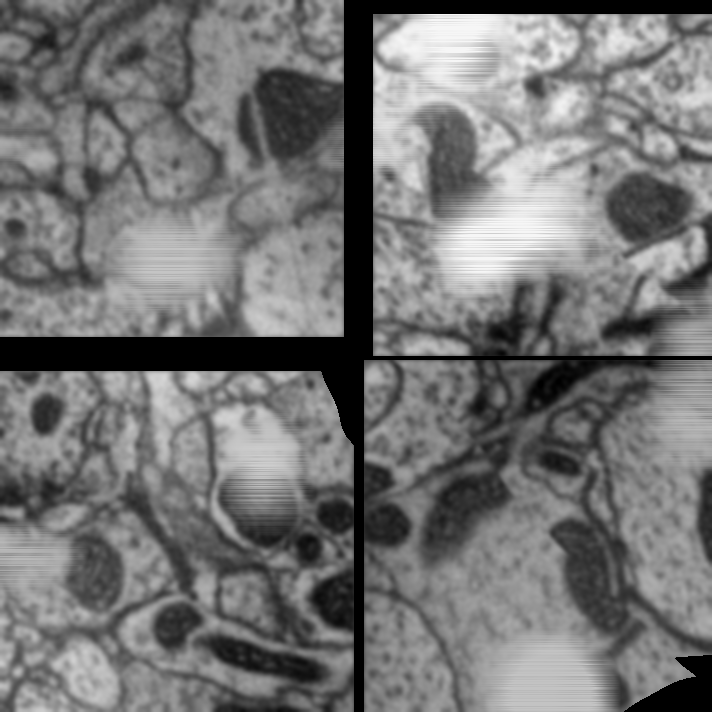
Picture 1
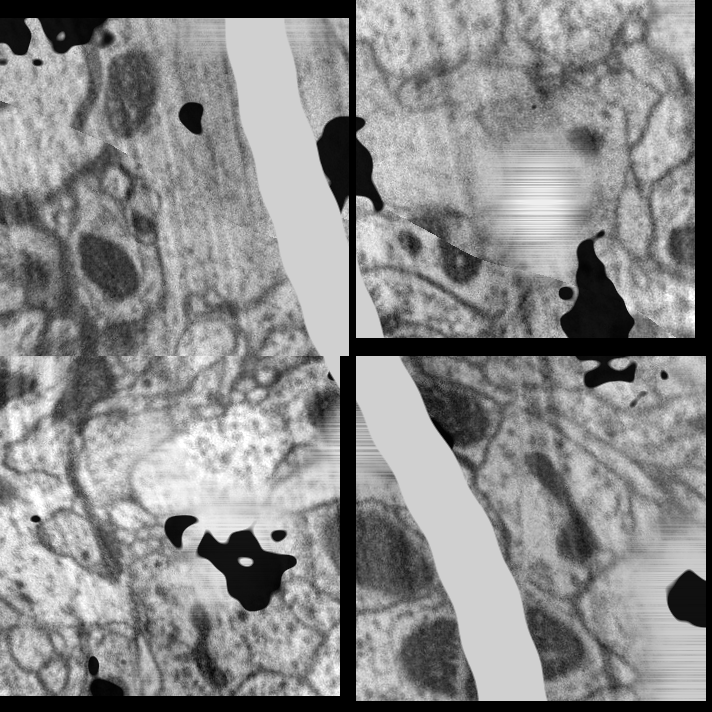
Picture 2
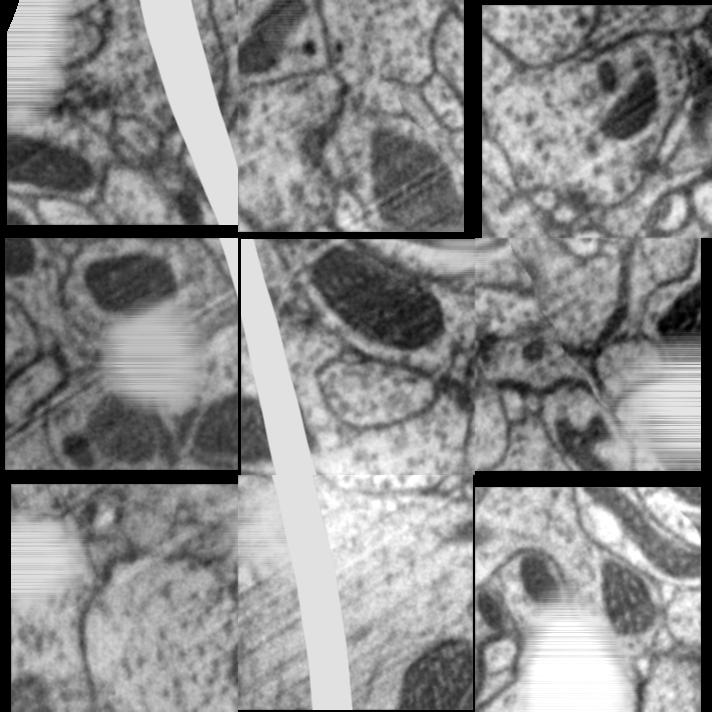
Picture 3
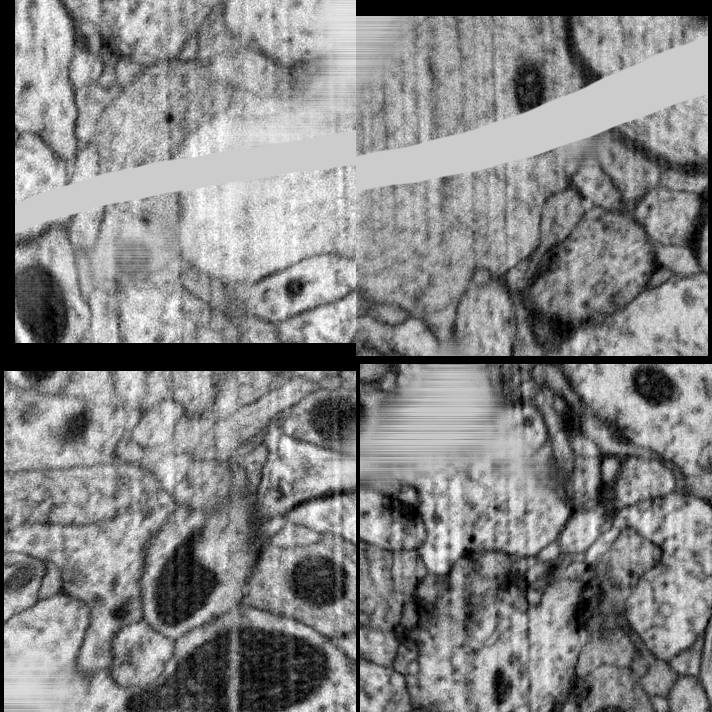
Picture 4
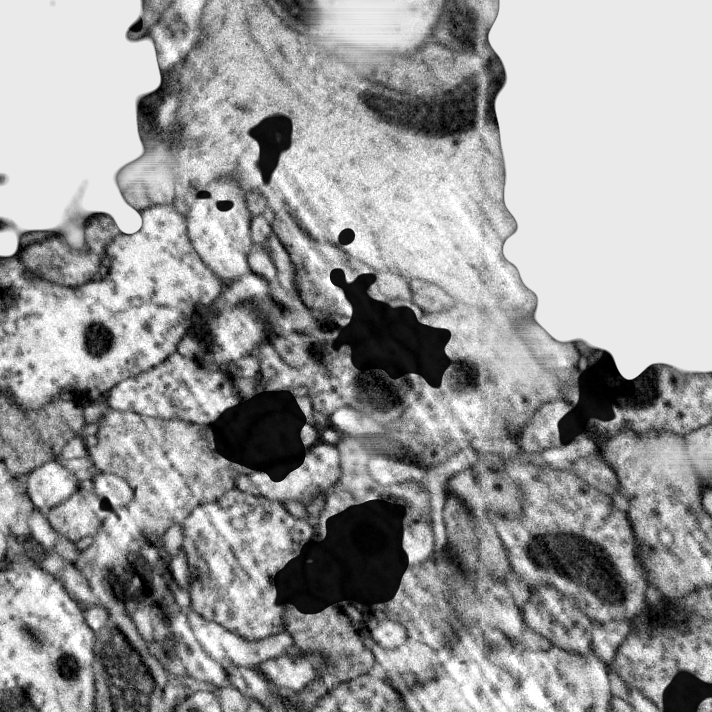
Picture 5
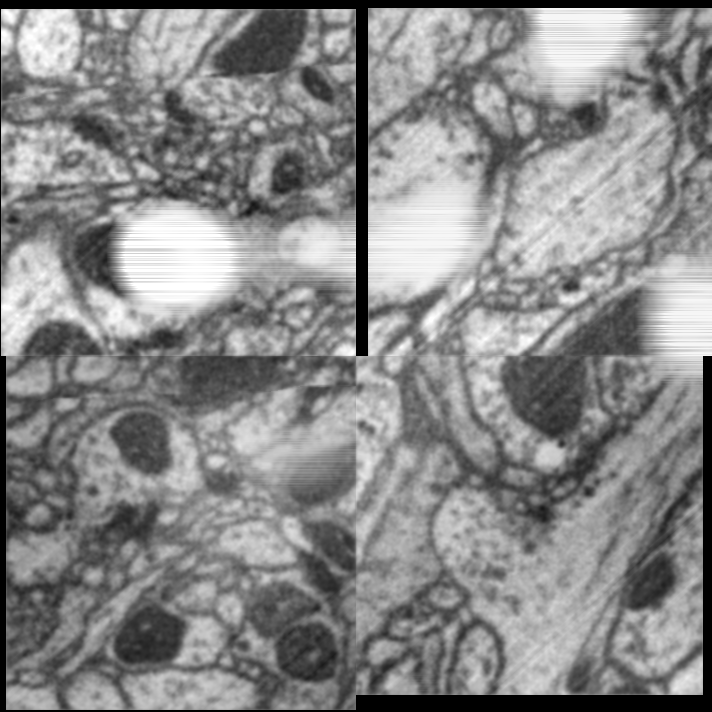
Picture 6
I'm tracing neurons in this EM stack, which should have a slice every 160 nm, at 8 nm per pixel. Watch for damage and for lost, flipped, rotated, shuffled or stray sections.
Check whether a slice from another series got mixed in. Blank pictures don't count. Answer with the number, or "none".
6

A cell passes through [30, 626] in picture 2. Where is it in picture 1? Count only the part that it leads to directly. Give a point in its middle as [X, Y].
[248, 385]

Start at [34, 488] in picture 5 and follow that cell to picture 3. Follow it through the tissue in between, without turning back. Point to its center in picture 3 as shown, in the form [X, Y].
[620, 367]

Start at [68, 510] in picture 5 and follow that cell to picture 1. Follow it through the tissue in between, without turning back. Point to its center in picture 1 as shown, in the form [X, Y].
[192, 463]

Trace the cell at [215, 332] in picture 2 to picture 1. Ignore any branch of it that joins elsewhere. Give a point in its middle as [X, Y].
[86, 673]

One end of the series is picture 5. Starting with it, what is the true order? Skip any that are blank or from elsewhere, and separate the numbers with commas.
5, 4, 2, 3, 1

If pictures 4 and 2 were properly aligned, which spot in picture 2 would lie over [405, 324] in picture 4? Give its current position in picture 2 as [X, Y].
[284, 324]

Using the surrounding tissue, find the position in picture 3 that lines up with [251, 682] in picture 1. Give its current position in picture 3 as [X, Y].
[599, 512]

